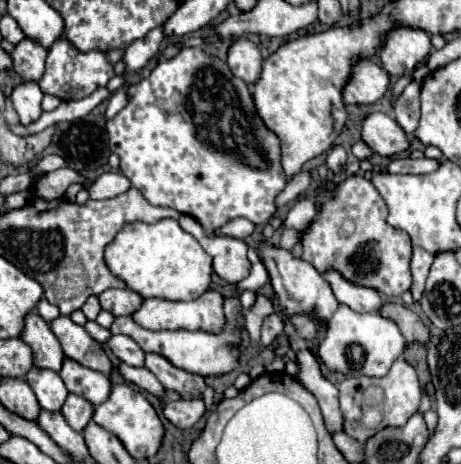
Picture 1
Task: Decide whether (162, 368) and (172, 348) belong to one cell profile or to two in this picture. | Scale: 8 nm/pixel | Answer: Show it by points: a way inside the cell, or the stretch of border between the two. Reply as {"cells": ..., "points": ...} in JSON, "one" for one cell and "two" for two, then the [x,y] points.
{"cells":"two","points":[[145,352],[159,353],[168,359],[172,365],[205,378]]}

